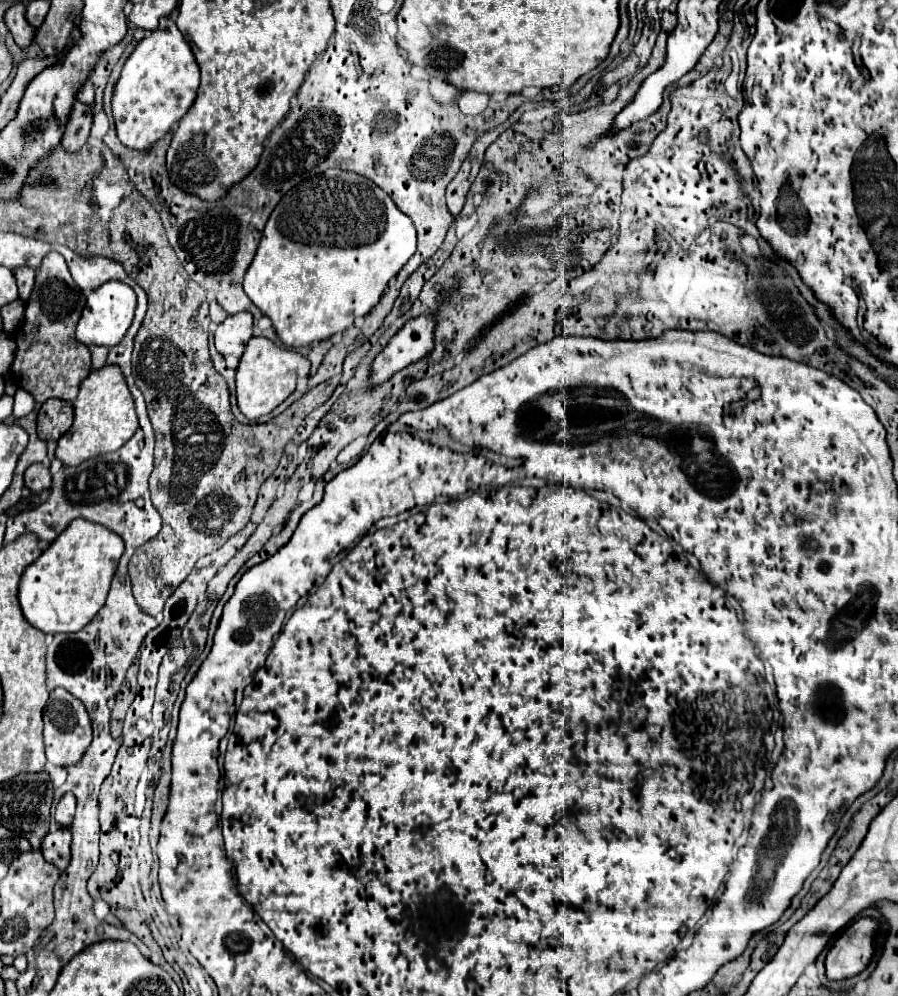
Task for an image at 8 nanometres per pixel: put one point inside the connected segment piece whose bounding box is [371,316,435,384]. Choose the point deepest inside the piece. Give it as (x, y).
(415, 340)

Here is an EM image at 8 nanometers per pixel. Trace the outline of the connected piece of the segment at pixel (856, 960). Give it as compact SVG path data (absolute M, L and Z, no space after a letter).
M861 918L847 926L827 952L827 976L841 980L859 974L875 952L875 936L879 924L871 918Z

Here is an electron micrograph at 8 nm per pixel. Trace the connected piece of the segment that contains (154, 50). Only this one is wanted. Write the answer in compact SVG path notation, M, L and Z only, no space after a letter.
M161 18L159 28L147 32L123 66L113 94L113 116L119 140L137 150L147 150L191 108L199 88L199 66L189 42L171 18Z

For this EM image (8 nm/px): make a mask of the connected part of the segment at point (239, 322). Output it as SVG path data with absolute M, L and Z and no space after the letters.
M239 312L227 316L215 330L215 348L223 356L237 356L241 358L249 338L253 336L253 316L249 312Z

